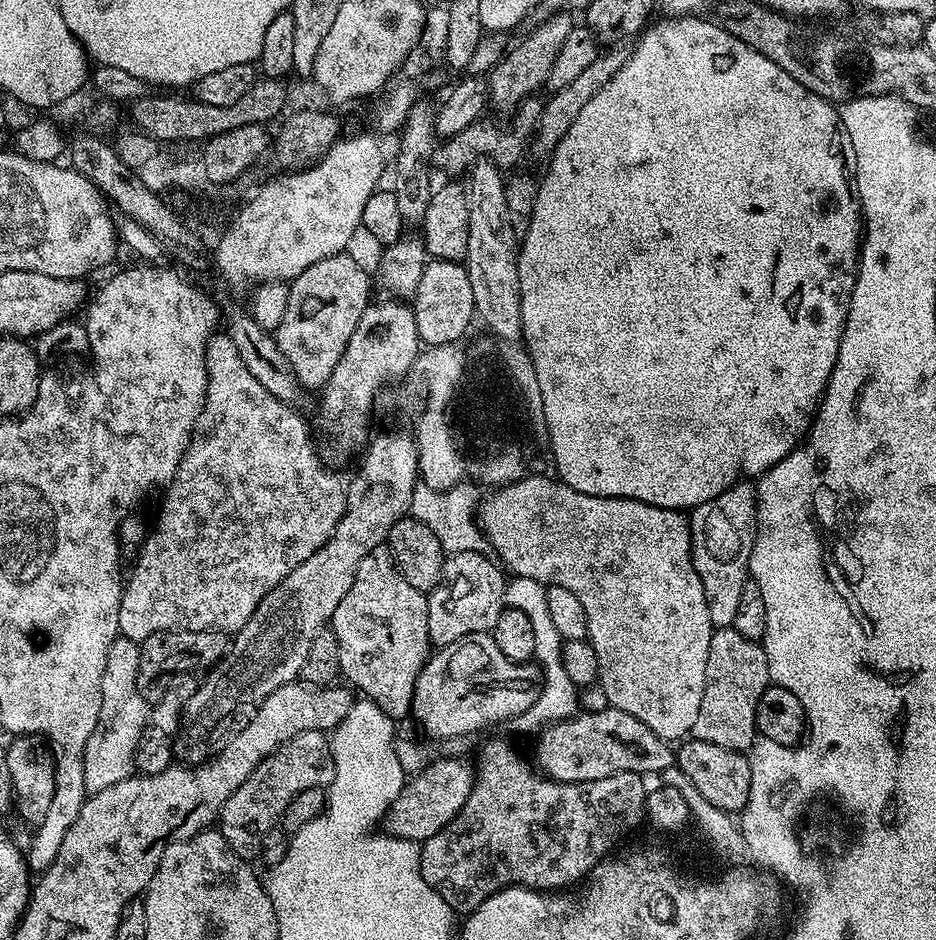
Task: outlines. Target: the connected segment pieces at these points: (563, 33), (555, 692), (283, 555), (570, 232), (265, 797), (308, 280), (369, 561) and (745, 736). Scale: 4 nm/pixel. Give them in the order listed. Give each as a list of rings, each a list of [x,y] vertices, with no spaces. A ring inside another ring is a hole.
[[[554,12],[541,22],[537,28],[532,28],[516,45],[509,47],[500,61],[487,73],[488,98],[491,107],[497,108],[505,114],[511,113],[517,104],[529,99],[541,87],[547,85],[550,70],[554,70],[554,62],[558,59],[558,53],[562,45],[566,43],[566,37],[574,27],[574,20],[571,20],[568,12]]]
[[[512,576],[504,586],[504,602],[507,607],[517,608],[530,622],[530,630],[534,634],[536,643],[535,659],[540,660],[544,667],[544,684],[542,680],[542,691],[537,695],[536,704],[530,706],[522,714],[518,714],[510,722],[510,728],[516,732],[528,732],[531,728],[535,730],[551,726],[558,720],[567,720],[578,708],[578,689],[570,682],[570,677],[562,666],[562,654],[560,653],[562,641],[554,622],[550,622],[550,609],[546,607],[546,594],[548,588],[539,584],[534,578],[522,578]]]
[[[213,335],[208,342],[208,347],[204,349],[204,364],[208,368],[208,385],[201,418],[203,420],[208,418],[206,440],[204,438],[193,440],[194,446],[188,446],[185,450],[174,478],[166,486],[166,491],[163,493],[163,495],[165,494],[164,505],[160,508],[156,529],[153,532],[151,529],[147,533],[142,544],[144,553],[141,554],[140,560],[142,563],[148,564],[148,572],[136,572],[129,580],[127,577],[120,593],[120,609],[118,610],[120,636],[137,642],[143,642],[156,632],[170,632],[176,629],[225,634],[239,632],[242,626],[246,626],[250,614],[254,614],[258,602],[262,602],[262,598],[266,598],[266,594],[270,594],[270,590],[274,590],[274,586],[278,586],[278,582],[282,582],[282,578],[286,578],[286,574],[290,574],[290,570],[302,566],[302,562],[306,562],[306,558],[310,558],[310,554],[317,552],[328,541],[338,518],[342,518],[344,513],[345,485],[342,480],[340,484],[339,478],[334,473],[324,469],[324,464],[320,461],[315,446],[312,445],[312,436],[308,433],[303,418],[295,412],[297,410],[295,407],[283,404],[281,400],[274,398],[274,394],[270,394],[270,390],[266,390],[266,386],[262,386],[262,382],[258,382],[258,378],[254,378],[254,374],[250,374],[250,370],[246,370],[246,362],[242,362],[242,354],[238,354],[238,346],[234,346],[234,342],[228,335]],[[230,392],[236,392],[236,396],[240,396],[234,400],[236,408],[242,408],[242,396],[248,398],[248,402],[244,402],[244,416],[232,416],[232,412],[226,412],[226,396],[230,396]],[[250,400],[252,400],[252,404],[258,404],[266,422],[246,422],[246,424],[236,422],[236,418],[256,420],[254,410],[250,410]]]
[[[682,16],[682,17],[679,17],[679,18],[664,18],[664,19],[661,19],[661,21],[662,21],[662,22],[661,22],[661,24],[656,24],[656,25],[654,25],[654,24],[655,24],[655,23],[653,23],[653,24],[652,24],[652,25],[651,25],[651,27],[649,27],[649,28],[648,28],[648,29],[647,29],[647,31],[645,31],[645,32],[644,32],[644,33],[643,33],[643,35],[641,35],[641,36],[640,36],[640,37],[639,37],[639,40],[638,40],[638,43],[640,43],[640,45],[638,45],[638,46],[637,46],[637,48],[636,48],[636,49],[635,49],[635,48],[634,48],[634,47],[633,47],[633,48],[632,48],[632,49],[631,49],[631,52],[630,52],[630,55],[629,55],[629,58],[628,58],[628,60],[627,60],[627,62],[626,62],[626,63],[624,63],[624,65],[623,65],[623,66],[622,66],[622,70],[618,70],[618,74],[614,74],[614,78],[610,78],[610,82],[606,82],[606,86],[602,86],[602,90],[598,90],[598,94],[594,94],[594,98],[590,98],[590,102],[586,102],[586,106],[582,106],[582,114],[578,114],[578,118],[574,118],[574,126],[570,126],[570,130],[566,130],[566,134],[565,134],[565,135],[564,135],[564,136],[563,136],[563,137],[562,137],[562,139],[560,139],[560,141],[559,141],[559,142],[558,142],[558,146],[557,146],[557,147],[556,147],[556,148],[554,148],[554,149],[552,149],[552,151],[551,151],[551,153],[550,153],[550,159],[552,159],[552,161],[550,161],[550,162],[549,162],[549,164],[548,164],[548,173],[546,173],[546,174],[545,174],[545,176],[544,176],[544,180],[543,180],[543,178],[542,178],[542,179],[541,179],[541,180],[540,180],[540,181],[539,181],[539,188],[538,188],[538,190],[537,190],[537,200],[536,200],[536,201],[535,201],[535,202],[534,202],[534,208],[533,208],[533,216],[532,216],[532,217],[531,217],[531,218],[530,218],[530,222],[529,222],[529,229],[528,229],[528,230],[526,230],[526,232],[525,232],[525,234],[524,234],[524,236],[523,236],[523,239],[521,239],[521,240],[520,240],[520,241],[519,241],[519,244],[518,244],[518,255],[517,255],[517,257],[516,257],[516,261],[517,261],[517,262],[518,262],[518,290],[519,290],[519,291],[520,291],[520,309],[521,309],[521,310],[522,310],[522,343],[523,343],[523,345],[524,345],[524,346],[525,346],[525,348],[527,348],[527,349],[528,349],[528,352],[529,352],[529,356],[530,356],[530,358],[532,358],[532,359],[533,359],[533,362],[534,362],[534,369],[535,369],[535,373],[536,373],[536,374],[538,374],[538,390],[542,390],[542,406],[543,406],[543,407],[544,407],[544,422],[545,422],[545,426],[546,426],[546,428],[547,428],[547,429],[548,429],[548,441],[547,441],[547,443],[546,443],[546,444],[547,444],[547,447],[548,447],[548,448],[550,448],[550,447],[552,447],[552,460],[553,460],[553,462],[554,462],[554,463],[556,463],[556,472],[555,472],[555,475],[556,475],[556,476],[557,476],[557,477],[559,477],[559,479],[561,479],[561,480],[563,480],[563,481],[564,481],[564,484],[565,484],[565,485],[566,485],[566,486],[570,486],[570,487],[571,487],[571,488],[573,488],[573,489],[574,489],[574,490],[578,490],[578,491],[579,491],[579,492],[581,492],[581,493],[582,493],[582,494],[590,494],[590,495],[598,495],[598,496],[617,496],[617,498],[618,498],[618,499],[636,499],[636,500],[637,500],[637,501],[638,501],[638,502],[642,502],[642,503],[648,503],[648,504],[653,504],[653,506],[654,506],[654,507],[664,507],[664,508],[672,508],[672,509],[677,509],[677,510],[691,510],[691,509],[693,509],[693,508],[697,508],[697,507],[698,507],[698,506],[699,506],[699,504],[701,504],[701,503],[702,503],[702,502],[710,502],[710,501],[711,501],[711,500],[713,500],[713,498],[715,498],[715,497],[716,497],[716,496],[717,496],[717,495],[718,495],[718,494],[722,494],[722,493],[723,493],[723,492],[724,492],[724,491],[726,491],[726,490],[727,490],[727,489],[728,489],[728,487],[729,487],[729,486],[730,486],[730,485],[731,485],[731,484],[735,484],[735,483],[737,483],[737,481],[739,481],[739,480],[740,480],[740,479],[741,479],[741,477],[743,477],[743,476],[740,476],[740,475],[742,475],[742,474],[743,474],[743,472],[745,472],[745,474],[746,474],[746,475],[748,475],[748,476],[752,476],[752,477],[748,477],[748,478],[759,478],[759,477],[761,477],[761,476],[763,476],[763,475],[764,475],[764,473],[765,473],[765,472],[768,472],[768,471],[770,471],[770,469],[771,469],[771,468],[772,468],[772,467],[774,467],[774,466],[775,466],[775,464],[777,464],[777,463],[778,463],[778,462],[782,462],[782,458],[786,458],[786,457],[787,457],[787,456],[789,456],[789,454],[790,454],[790,453],[792,453],[792,452],[793,452],[793,451],[794,451],[794,450],[795,450],[795,448],[796,448],[796,446],[797,446],[797,444],[799,444],[799,443],[801,443],[801,441],[803,441],[803,439],[804,439],[804,437],[805,437],[805,435],[806,435],[806,433],[807,433],[807,432],[808,432],[808,431],[809,431],[809,428],[810,428],[810,421],[811,421],[811,420],[812,420],[812,419],[813,419],[813,416],[814,416],[814,409],[815,409],[815,408],[816,408],[816,407],[817,407],[817,404],[818,404],[818,401],[819,401],[819,400],[820,400],[820,399],[821,399],[821,396],[822,396],[822,389],[823,389],[823,388],[824,388],[824,387],[825,387],[825,385],[827,385],[827,383],[828,383],[828,381],[829,381],[829,379],[830,379],[830,369],[831,369],[831,368],[832,368],[832,367],[833,367],[833,366],[835,366],[835,365],[836,365],[836,355],[837,355],[837,354],[838,354],[838,350],[839,350],[839,349],[840,349],[840,339],[841,339],[841,338],[842,338],[842,334],[843,334],[843,333],[844,333],[844,323],[845,323],[845,322],[846,322],[846,318],[847,318],[847,317],[848,317],[848,307],[849,307],[849,306],[850,306],[850,298],[851,298],[851,297],[852,297],[852,291],[853,291],[853,290],[854,290],[854,282],[855,282],[855,281],[856,281],[856,270],[857,270],[857,267],[858,267],[858,261],[859,261],[859,259],[860,259],[860,245],[861,245],[861,243],[862,243],[862,213],[861,213],[861,210],[860,210],[860,206],[859,206],[859,203],[858,203],[858,200],[857,200],[857,197],[856,197],[856,196],[855,196],[855,195],[854,195],[854,188],[853,188],[853,185],[852,185],[852,184],[851,184],[851,183],[850,183],[850,176],[849,176],[849,173],[848,173],[848,176],[847,176],[847,174],[846,174],[846,173],[844,173],[844,164],[843,164],[843,162],[842,162],[842,161],[840,161],[840,156],[839,156],[839,154],[838,154],[838,153],[836,153],[836,132],[837,132],[837,136],[838,136],[838,112],[837,112],[837,109],[836,109],[836,108],[835,108],[835,107],[834,107],[834,104],[833,104],[833,101],[831,101],[831,100],[825,100],[825,99],[824,99],[824,97],[823,97],[823,96],[819,96],[819,95],[818,95],[818,94],[814,94],[814,93],[813,93],[813,92],[812,92],[812,91],[811,91],[811,90],[810,90],[810,89],[809,89],[809,88],[807,88],[807,87],[806,87],[806,86],[802,86],[802,82],[798,82],[798,81],[797,81],[797,80],[795,80],[795,78],[793,78],[793,76],[792,76],[792,75],[790,75],[790,73],[788,73],[788,72],[787,72],[787,71],[786,71],[786,70],[782,70],[782,66],[778,66],[778,62],[774,62],[774,61],[773,61],[773,60],[771,60],[771,59],[770,59],[770,58],[766,58],[766,54],[762,54],[762,53],[761,53],[761,52],[759,52],[759,51],[758,51],[758,50],[754,50],[754,49],[753,49],[753,48],[751,48],[751,47],[750,47],[750,46],[749,46],[749,44],[747,44],[747,43],[746,43],[746,42],[742,42],[742,41],[741,41],[741,40],[740,40],[740,39],[739,39],[739,38],[737,38],[737,37],[736,37],[736,36],[735,36],[735,35],[734,35],[734,34],[730,34],[730,33],[729,33],[729,32],[728,32],[728,31],[727,31],[727,30],[725,30],[725,28],[723,28],[723,26],[721,26],[721,25],[720,25],[720,24],[719,24],[719,23],[716,23],[716,22],[713,22],[713,24],[711,24],[711,22],[710,22],[710,21],[708,21],[708,20],[704,20],[704,19],[705,19],[705,18],[701,18],[701,17],[700,17],[700,16]]]
[[[306,730],[287,740],[281,748],[274,749],[252,771],[250,778],[246,778],[246,782],[242,782],[242,786],[238,786],[238,790],[234,790],[230,798],[226,798],[220,808],[218,831],[239,856],[259,857],[263,835],[271,828],[277,827],[288,803],[298,794],[302,794],[302,790],[327,789],[335,773],[329,737],[323,732]]]
[[[348,255],[322,258],[322,262],[302,270],[302,274],[295,276],[288,284],[286,314],[282,314],[282,322],[276,327],[274,335],[286,362],[290,362],[290,370],[294,370],[301,389],[323,389],[330,374],[334,374],[334,366],[338,366],[338,358],[342,358],[342,350],[346,350],[346,342],[350,342],[350,334],[354,334],[354,326],[358,326],[362,314],[369,306],[368,295],[374,289],[369,269],[367,272],[354,257]]]
[[[387,547],[370,550],[362,558],[354,586],[346,590],[346,598],[334,610],[330,631],[338,638],[340,676],[348,679],[357,693],[360,691],[373,700],[386,715],[407,717],[416,680],[430,655],[428,597],[402,578]]]
[[[732,628],[715,629],[710,638],[709,658],[706,660],[701,708],[691,735],[702,742],[714,742],[714,746],[726,746],[735,752],[747,753],[758,739],[758,698],[762,698],[768,687],[768,659],[763,647],[750,638],[742,638],[742,634]]]

